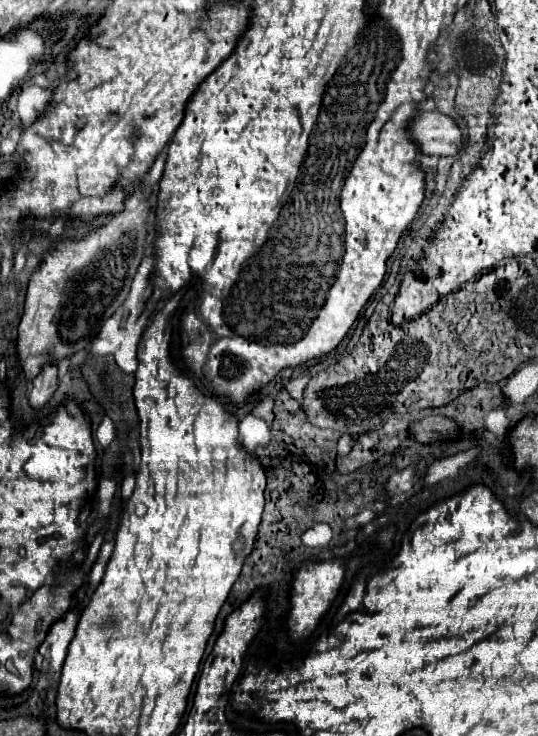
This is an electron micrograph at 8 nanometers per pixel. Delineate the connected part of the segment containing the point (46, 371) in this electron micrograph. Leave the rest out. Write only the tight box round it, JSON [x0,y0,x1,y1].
[28,365,56,409]

